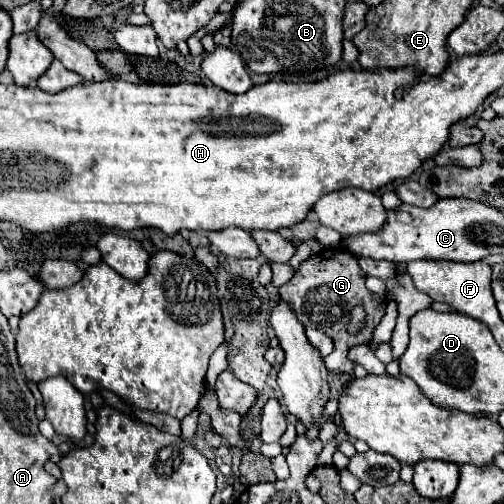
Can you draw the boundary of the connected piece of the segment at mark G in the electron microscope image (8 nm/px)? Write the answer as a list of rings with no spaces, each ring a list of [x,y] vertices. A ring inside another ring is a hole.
[[[327,249],[303,261],[299,269],[295,271],[295,275],[291,277],[291,281],[279,289],[279,295],[281,299],[289,301],[295,315],[305,327],[315,327],[333,339],[335,349],[329,357],[325,357],[325,367],[329,371],[341,371],[349,375],[353,373],[353,363],[347,359],[347,351],[353,345],[369,343],[375,327],[379,325],[379,321],[383,319],[387,311],[387,299],[371,293],[365,287],[365,273],[359,269],[355,255],[349,251],[337,251],[337,249]],[[355,305],[363,305],[367,309],[367,325],[363,333],[357,333],[357,337],[351,337],[345,329],[345,323],[347,323],[347,313],[351,313]]]

